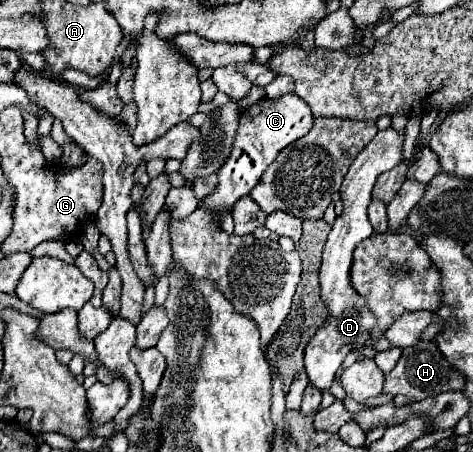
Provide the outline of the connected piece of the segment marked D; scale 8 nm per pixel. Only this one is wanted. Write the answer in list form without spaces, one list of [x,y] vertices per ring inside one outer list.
[[[394,129],[378,131],[376,137],[362,149],[362,153],[358,153],[340,187],[344,209],[342,215],[338,215],[332,225],[332,231],[324,245],[322,265],[320,265],[320,299],[328,307],[328,321],[322,329],[316,331],[316,335],[310,339],[304,351],[304,367],[308,379],[318,389],[330,389],[336,371],[340,369],[346,355],[350,351],[364,349],[368,345],[370,331],[376,327],[376,317],[368,309],[366,299],[350,285],[350,265],[352,265],[352,253],[358,247],[358,243],[362,243],[366,237],[374,233],[366,215],[368,203],[372,199],[370,191],[378,175],[384,173],[386,169],[392,169],[402,159],[402,141],[404,135],[396,133]]]

